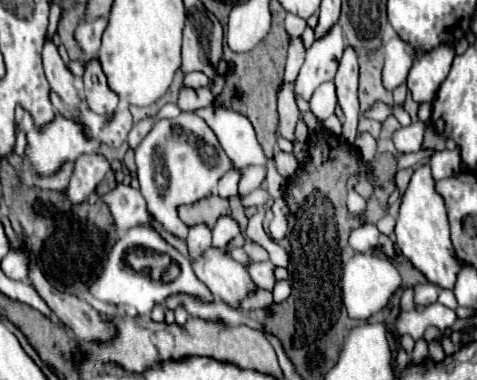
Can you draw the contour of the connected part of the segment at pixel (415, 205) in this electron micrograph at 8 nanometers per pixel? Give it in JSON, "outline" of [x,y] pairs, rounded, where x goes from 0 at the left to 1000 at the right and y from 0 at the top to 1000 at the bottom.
{"outline":[[[885,432],[868,447],[864,474],[843,511],[839,558],[830,579],[830,647],[834,658],[910,747],[922,758],[952,758],[956,721],[964,711],[964,689],[952,668],[943,611],[939,611],[939,574],[935,574],[935,537],[931,521],[914,505],[914,474],[906,468],[901,432]]]}

